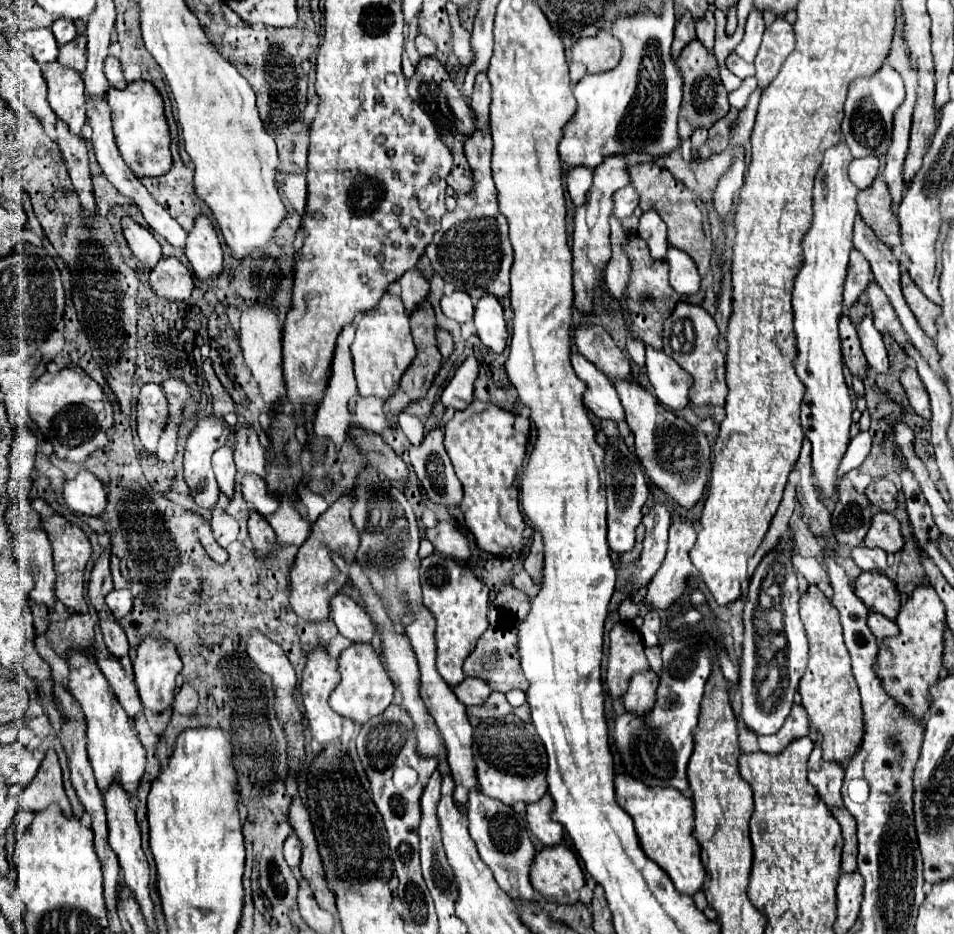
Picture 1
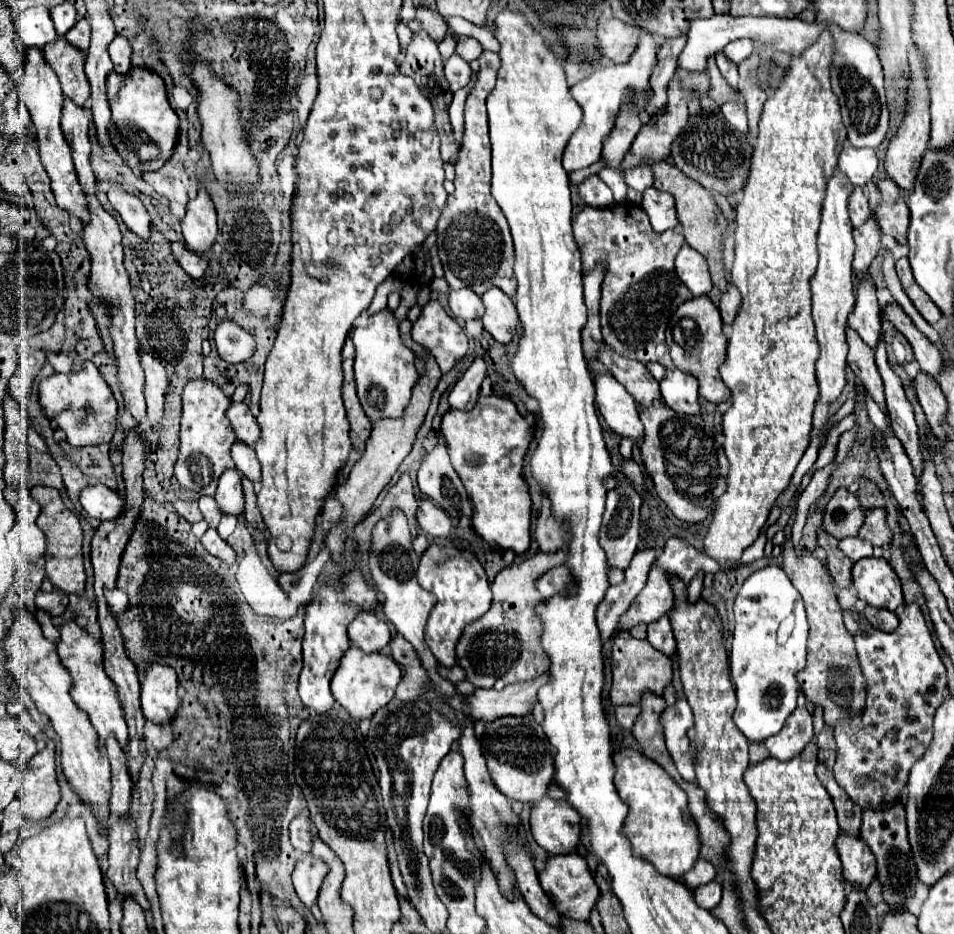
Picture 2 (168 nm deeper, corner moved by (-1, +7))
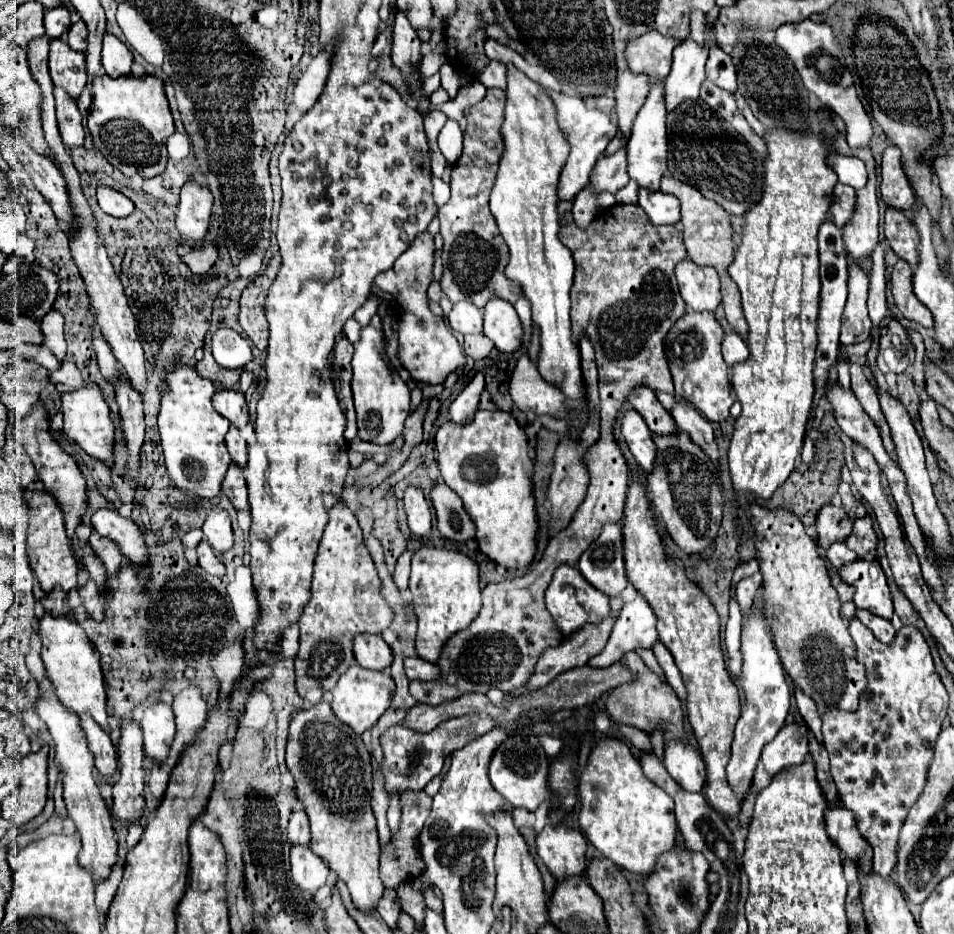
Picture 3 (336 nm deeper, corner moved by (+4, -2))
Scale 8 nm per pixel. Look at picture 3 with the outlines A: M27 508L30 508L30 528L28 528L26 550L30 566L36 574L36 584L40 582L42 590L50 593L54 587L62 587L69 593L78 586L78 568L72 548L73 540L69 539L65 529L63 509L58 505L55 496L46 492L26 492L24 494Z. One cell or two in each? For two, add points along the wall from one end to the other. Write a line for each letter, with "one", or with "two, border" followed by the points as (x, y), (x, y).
A: one

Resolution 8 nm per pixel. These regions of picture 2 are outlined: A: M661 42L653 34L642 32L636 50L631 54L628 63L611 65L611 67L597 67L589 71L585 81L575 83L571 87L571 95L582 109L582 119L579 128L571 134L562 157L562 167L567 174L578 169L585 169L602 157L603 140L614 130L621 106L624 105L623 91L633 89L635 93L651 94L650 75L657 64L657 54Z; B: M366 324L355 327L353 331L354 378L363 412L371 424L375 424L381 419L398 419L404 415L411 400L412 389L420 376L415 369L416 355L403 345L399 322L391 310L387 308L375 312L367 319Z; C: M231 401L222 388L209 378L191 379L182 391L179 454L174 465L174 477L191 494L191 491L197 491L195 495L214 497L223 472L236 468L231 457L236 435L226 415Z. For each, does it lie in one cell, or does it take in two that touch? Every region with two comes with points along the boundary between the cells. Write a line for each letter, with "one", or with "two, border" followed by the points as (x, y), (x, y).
A: one
B: one
C: one

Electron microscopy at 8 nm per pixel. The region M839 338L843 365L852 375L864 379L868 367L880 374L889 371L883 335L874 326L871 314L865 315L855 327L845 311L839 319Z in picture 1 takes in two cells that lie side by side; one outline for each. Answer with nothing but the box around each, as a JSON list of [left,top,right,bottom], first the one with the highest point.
[[839,311,867,379],[856,315,889,374]]

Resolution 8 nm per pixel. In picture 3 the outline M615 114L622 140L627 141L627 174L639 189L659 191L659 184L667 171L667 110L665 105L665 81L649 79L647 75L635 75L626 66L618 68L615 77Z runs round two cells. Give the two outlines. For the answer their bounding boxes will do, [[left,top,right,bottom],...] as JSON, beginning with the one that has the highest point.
[[612,66,649,141],[627,79,667,191]]

